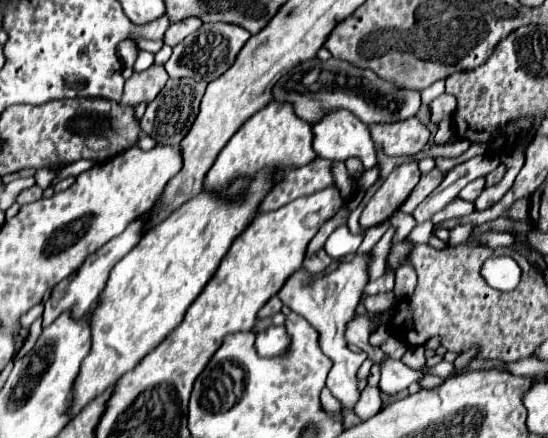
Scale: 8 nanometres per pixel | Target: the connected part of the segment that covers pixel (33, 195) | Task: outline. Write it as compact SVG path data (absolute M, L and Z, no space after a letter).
M34 185L34 187L30 187L30 189L26 189L26 191L20 193L18 203L20 203L20 205L26 205L26 203L34 203L34 201L38 201L38 199L42 199L42 189L40 189L38 185Z

